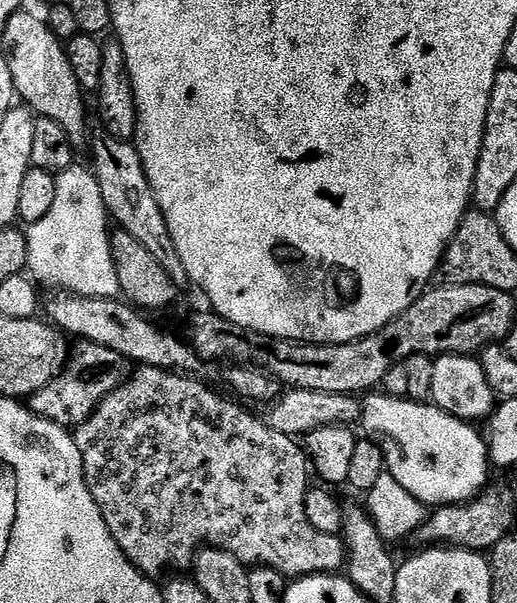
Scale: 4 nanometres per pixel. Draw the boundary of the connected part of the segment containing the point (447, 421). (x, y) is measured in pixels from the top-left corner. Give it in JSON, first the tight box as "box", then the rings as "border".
{"box":[360,392,492,507],"border":[[[370,392],[364,398],[360,426],[366,429],[367,439],[381,448],[387,471],[427,507],[469,502],[487,489],[486,477],[492,471],[487,439],[481,438],[471,423],[454,418],[438,406]]]}

